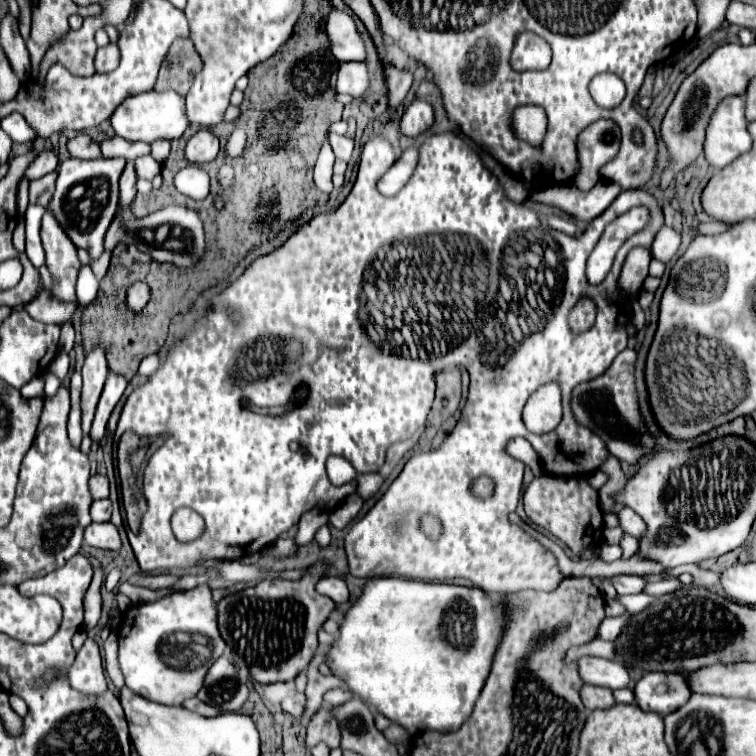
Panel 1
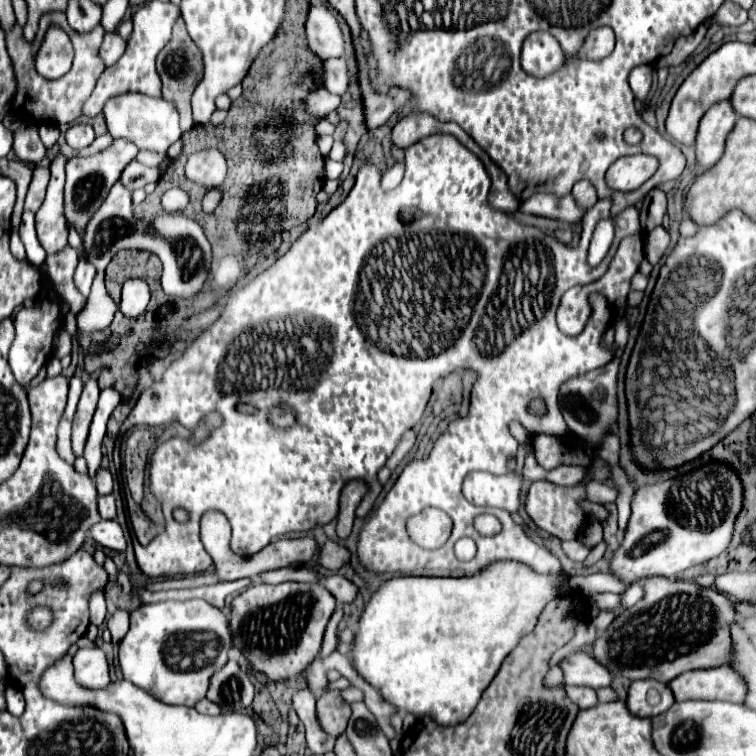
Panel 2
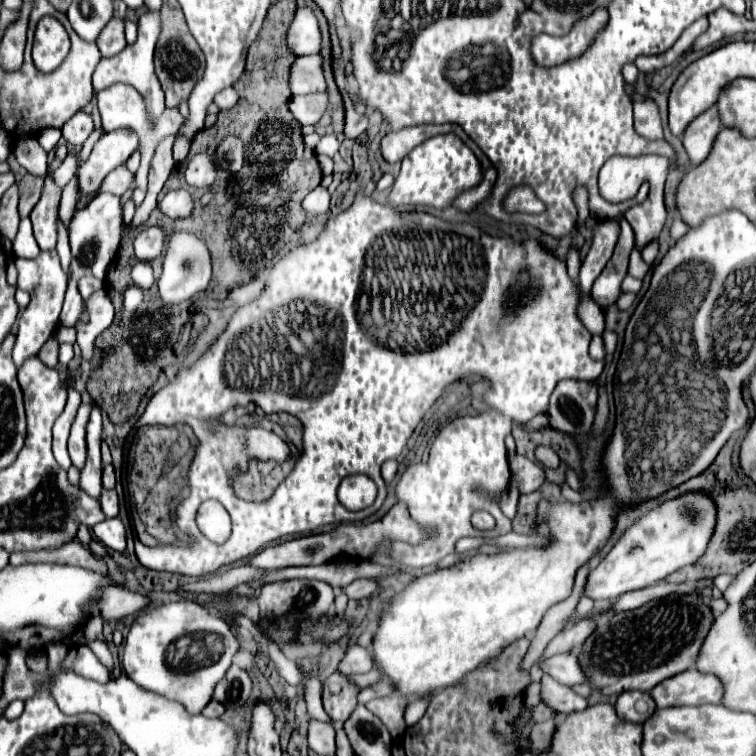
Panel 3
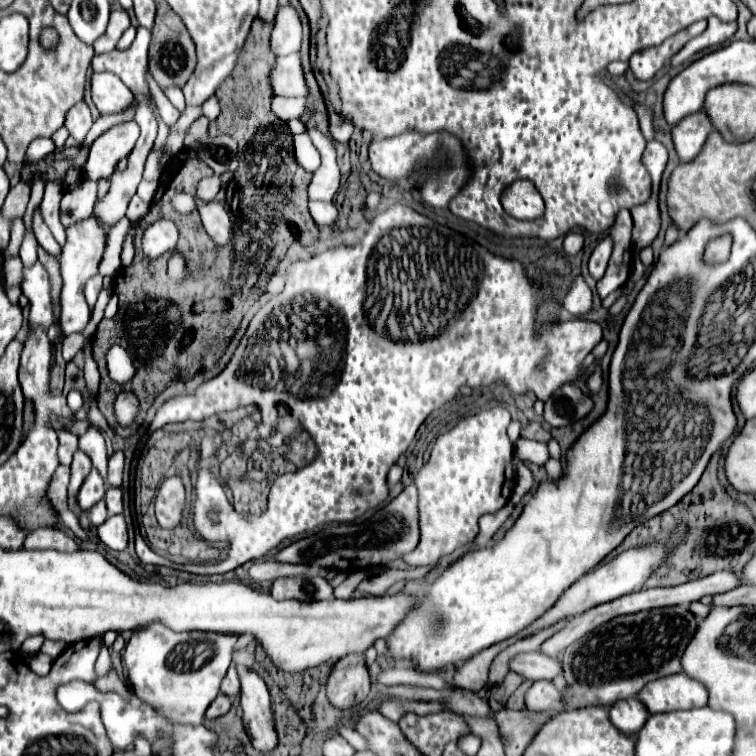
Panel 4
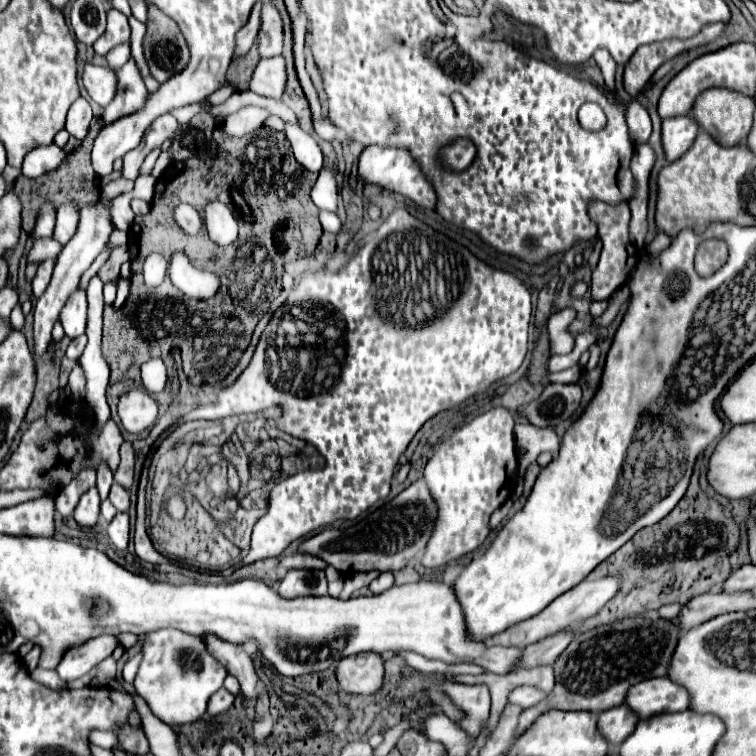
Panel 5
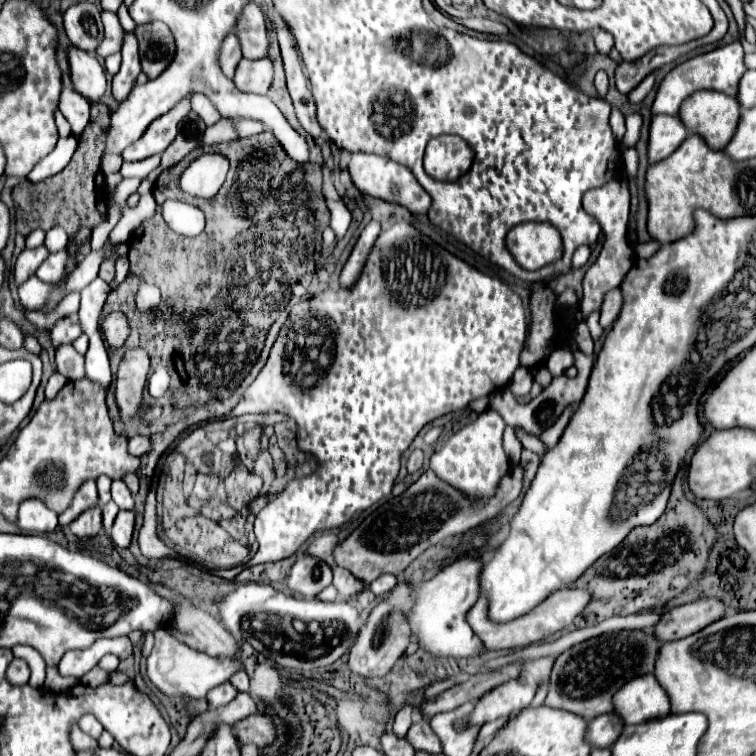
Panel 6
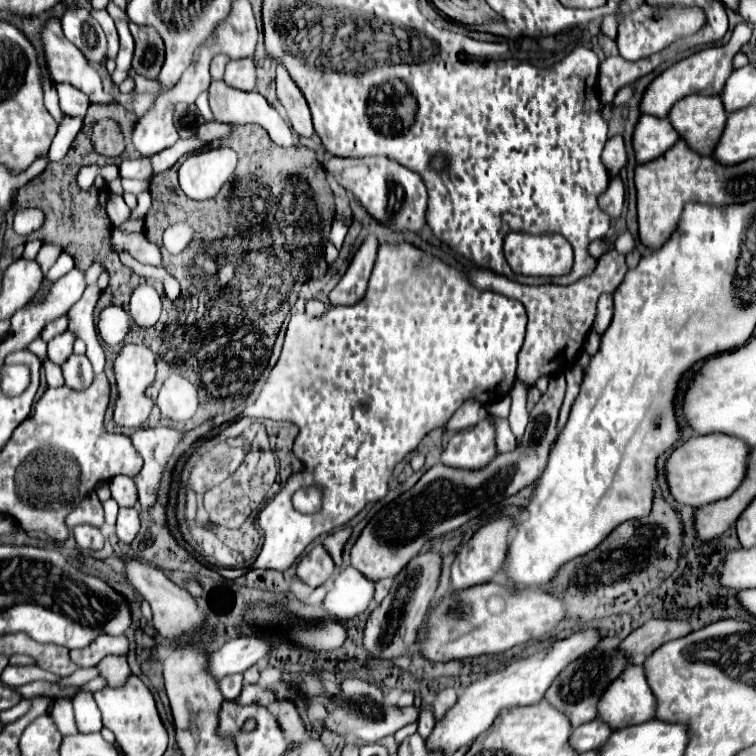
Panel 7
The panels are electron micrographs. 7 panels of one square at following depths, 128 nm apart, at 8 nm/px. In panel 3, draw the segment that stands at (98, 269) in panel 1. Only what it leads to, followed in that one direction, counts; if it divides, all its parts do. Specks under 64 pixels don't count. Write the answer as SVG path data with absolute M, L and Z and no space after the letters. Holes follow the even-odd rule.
M105 287L94 292L86 300L86 310L82 320L76 324L78 328L78 346L82 350L82 360L90 362L94 356L94 340L100 332L104 332L114 320L114 306L108 298Z

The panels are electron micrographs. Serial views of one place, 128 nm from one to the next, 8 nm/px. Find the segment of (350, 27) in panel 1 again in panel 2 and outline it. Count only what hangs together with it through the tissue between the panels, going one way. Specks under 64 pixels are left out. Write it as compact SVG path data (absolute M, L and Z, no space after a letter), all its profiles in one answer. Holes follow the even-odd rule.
M310 6L304 26L306 42L312 54L322 60L342 56L342 32L332 10L326 6Z

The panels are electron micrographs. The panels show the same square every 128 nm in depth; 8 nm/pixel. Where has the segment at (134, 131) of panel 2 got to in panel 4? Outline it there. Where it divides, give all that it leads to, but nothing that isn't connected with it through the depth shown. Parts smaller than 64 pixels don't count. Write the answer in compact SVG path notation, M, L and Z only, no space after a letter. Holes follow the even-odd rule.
M94 72L92 74L92 100L100 114L122 112L132 104L130 88L110 72ZM148 74L148 88L152 90L152 96L158 104L158 110L160 110L160 116L164 123L168 126L172 126L177 122L181 113L171 104L169 99L162 94L160 86L156 84L156 80L152 80L152 76Z

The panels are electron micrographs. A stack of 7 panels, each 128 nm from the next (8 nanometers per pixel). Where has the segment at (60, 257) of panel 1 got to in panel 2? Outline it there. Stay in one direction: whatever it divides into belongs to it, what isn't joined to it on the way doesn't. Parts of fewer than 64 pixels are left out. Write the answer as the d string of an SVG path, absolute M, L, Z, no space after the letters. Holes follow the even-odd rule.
M58 152L50 162L50 184L44 204L36 212L36 232L46 254L56 254L68 244L68 228L64 220L64 168L66 156Z

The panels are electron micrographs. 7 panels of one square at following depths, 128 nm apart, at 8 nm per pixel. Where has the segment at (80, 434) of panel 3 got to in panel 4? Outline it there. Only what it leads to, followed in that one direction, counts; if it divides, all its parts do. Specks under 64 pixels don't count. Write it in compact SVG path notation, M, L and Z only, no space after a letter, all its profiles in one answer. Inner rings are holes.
M76 452L74 460L72 460L72 476L70 476L70 484L68 484L68 496L76 496L82 482L86 480L88 472L92 470L92 462L84 452Z

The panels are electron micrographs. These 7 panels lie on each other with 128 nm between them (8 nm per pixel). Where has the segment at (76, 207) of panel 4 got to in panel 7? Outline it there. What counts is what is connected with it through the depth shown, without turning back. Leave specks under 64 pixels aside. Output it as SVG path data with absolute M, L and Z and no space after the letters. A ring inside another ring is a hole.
M42 244L42 248L40 248L40 252L38 252L38 256L36 256L36 262L40 264L40 270L42 270L42 274L46 276L46 272L50 270L50 266L56 262L56 258L60 256L60 248L56 246L56 244Z

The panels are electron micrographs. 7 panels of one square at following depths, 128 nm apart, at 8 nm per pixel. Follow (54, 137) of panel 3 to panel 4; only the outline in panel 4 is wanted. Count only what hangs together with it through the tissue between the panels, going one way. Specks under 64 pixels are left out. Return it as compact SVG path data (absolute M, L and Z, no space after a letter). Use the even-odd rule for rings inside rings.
M38 138L28 146L26 162L36 164L36 162L40 162L40 158L44 158L44 156L48 156L52 152L54 152L54 142L50 138Z

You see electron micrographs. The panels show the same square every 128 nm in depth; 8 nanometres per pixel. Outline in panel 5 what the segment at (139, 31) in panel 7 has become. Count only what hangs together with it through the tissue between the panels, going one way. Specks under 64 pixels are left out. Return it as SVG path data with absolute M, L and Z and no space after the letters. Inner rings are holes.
M152 6L148 8L144 58L150 74L158 82L166 82L170 76L182 72L188 64L188 46L178 24Z

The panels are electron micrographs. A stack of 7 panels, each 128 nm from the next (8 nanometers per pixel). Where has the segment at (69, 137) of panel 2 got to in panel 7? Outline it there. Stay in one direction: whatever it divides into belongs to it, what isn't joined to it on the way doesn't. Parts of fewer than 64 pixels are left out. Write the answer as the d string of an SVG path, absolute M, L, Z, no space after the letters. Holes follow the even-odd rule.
M56 84L58 96L60 96L60 108L64 114L68 116L86 116L86 110L90 106L88 96L84 96L84 92L80 92L78 88L72 88L70 84Z

